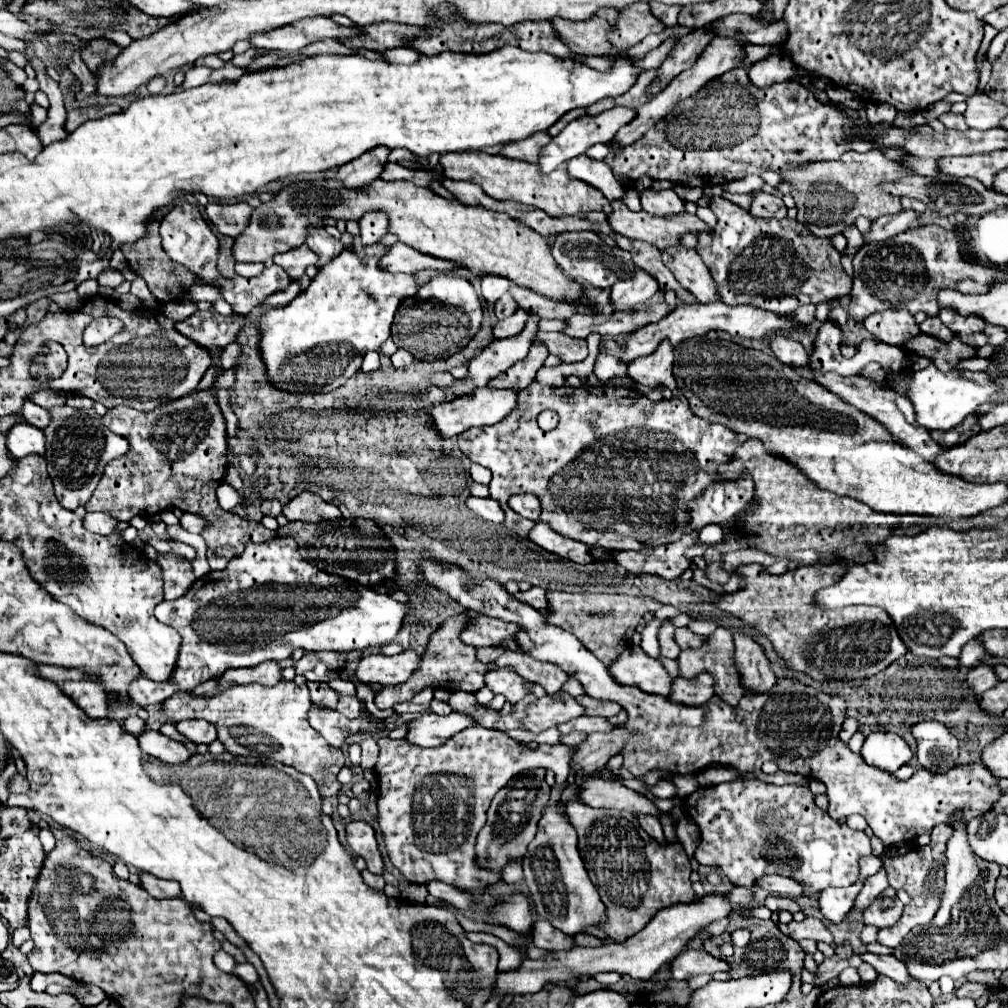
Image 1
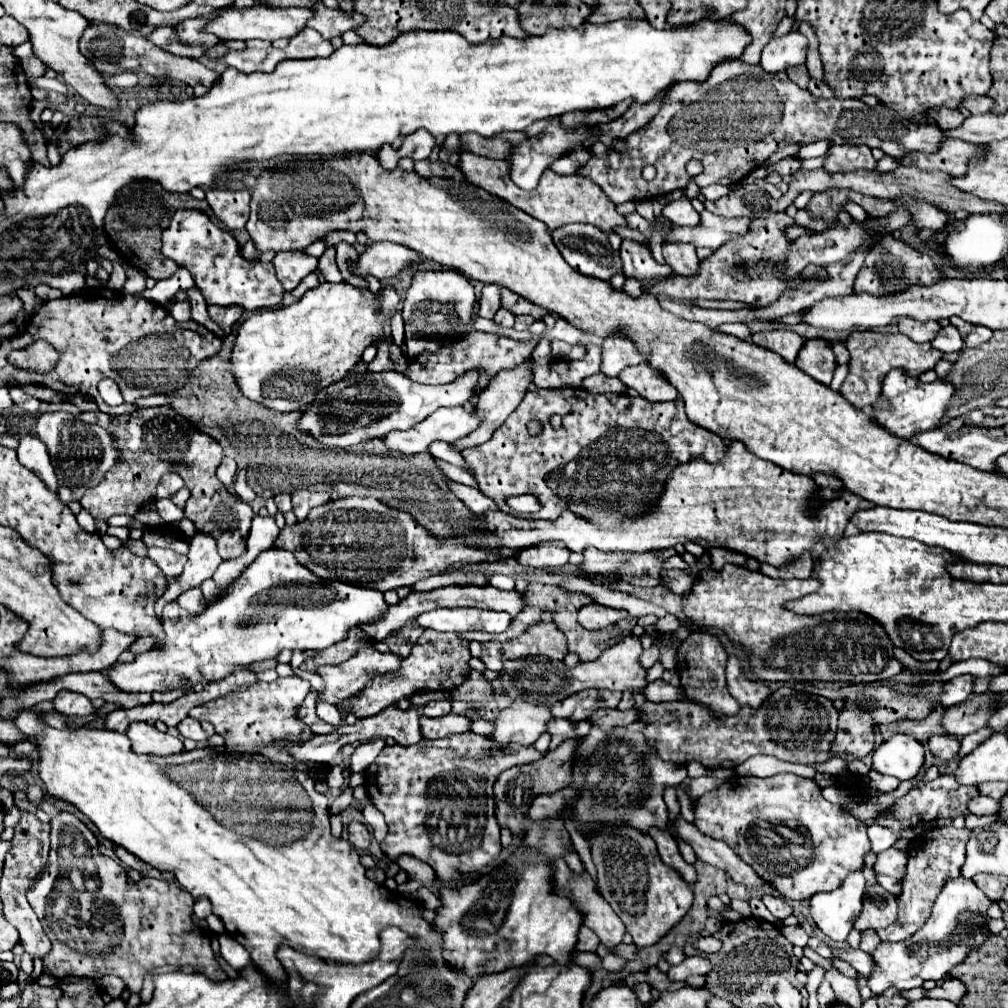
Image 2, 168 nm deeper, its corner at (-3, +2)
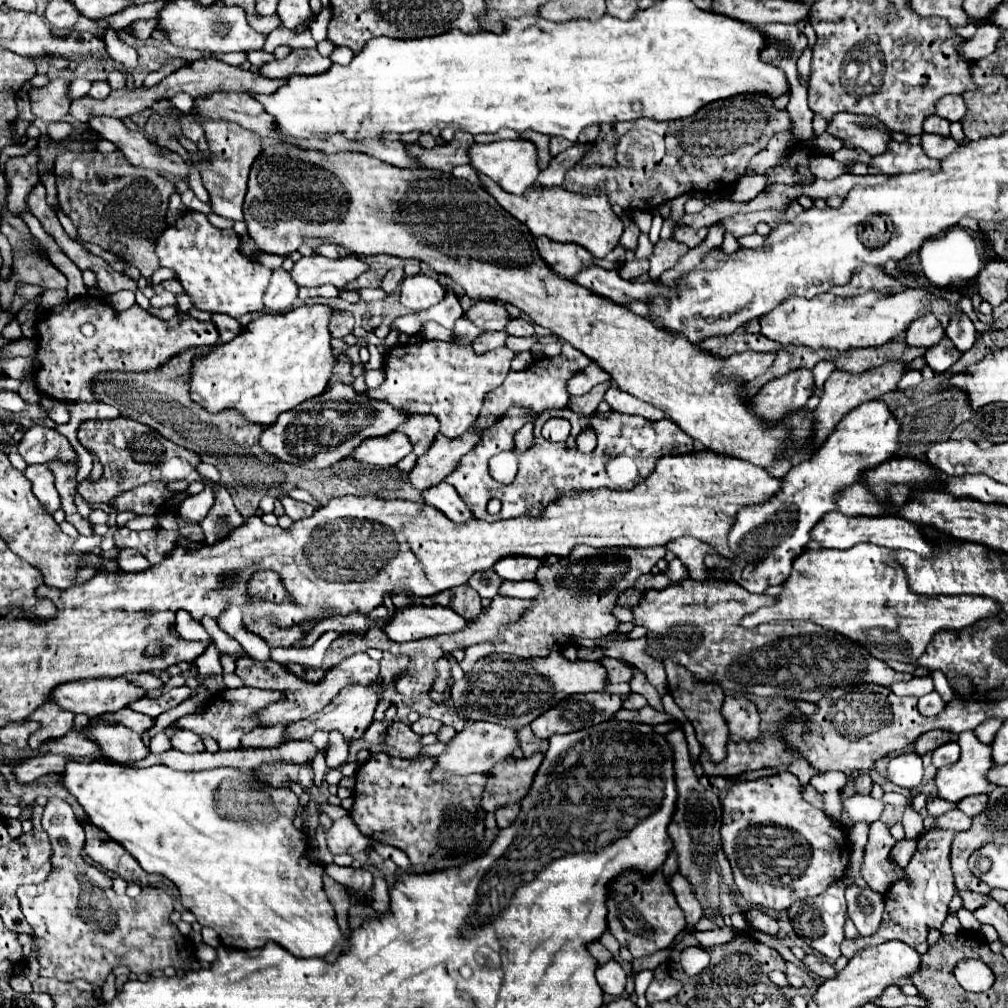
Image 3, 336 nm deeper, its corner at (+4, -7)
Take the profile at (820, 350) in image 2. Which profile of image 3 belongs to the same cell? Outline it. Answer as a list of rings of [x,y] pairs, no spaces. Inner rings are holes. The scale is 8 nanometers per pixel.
[[[794,370],[768,382],[750,402],[754,404],[754,416],[778,424],[778,420],[784,420],[784,416],[794,412],[794,408],[802,408],[806,404],[812,396],[812,386],[812,370]]]

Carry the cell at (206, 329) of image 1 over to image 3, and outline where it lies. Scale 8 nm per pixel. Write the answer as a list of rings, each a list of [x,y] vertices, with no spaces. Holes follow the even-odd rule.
[[[214,314],[212,316],[218,332],[220,332],[220,342],[226,342],[226,340],[232,340],[232,336],[238,336],[238,332],[242,330],[242,324],[232,318],[232,316],[222,316],[222,314]]]

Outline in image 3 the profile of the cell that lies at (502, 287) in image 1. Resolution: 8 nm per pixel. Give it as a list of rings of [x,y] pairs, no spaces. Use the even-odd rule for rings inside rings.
[[[466,318],[456,320],[456,324],[454,324],[452,332],[454,332],[454,336],[456,336],[456,342],[458,342],[458,344],[472,344],[472,342],[474,342],[474,338],[480,334],[480,330],[478,330],[470,320],[466,320]]]

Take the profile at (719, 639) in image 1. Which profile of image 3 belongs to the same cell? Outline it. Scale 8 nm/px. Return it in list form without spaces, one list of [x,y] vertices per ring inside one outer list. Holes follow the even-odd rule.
[[[670,660],[664,662],[664,668],[666,668],[668,688],[670,688],[670,694],[672,694],[674,702],[682,708],[684,716],[694,726],[696,738],[698,738],[700,746],[708,752],[710,762],[720,764],[726,758],[726,740],[728,740],[728,728],[726,728],[726,722],[720,714],[720,708],[722,708],[722,702],[724,702],[724,690],[718,684],[694,680],[694,676],[686,668],[682,668],[680,664],[674,664]]]

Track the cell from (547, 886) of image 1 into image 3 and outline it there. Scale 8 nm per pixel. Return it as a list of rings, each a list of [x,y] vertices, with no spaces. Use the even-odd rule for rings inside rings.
[[[618,962],[598,966],[596,980],[598,980],[604,994],[610,994],[610,996],[622,996],[624,994],[626,974],[624,974],[624,970],[622,970],[622,966]]]

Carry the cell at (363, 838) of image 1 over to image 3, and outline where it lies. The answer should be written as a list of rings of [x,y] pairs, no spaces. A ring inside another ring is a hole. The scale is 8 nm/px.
[[[344,816],[326,830],[326,844],[332,854],[356,854],[370,844],[370,838],[362,836],[350,816]]]

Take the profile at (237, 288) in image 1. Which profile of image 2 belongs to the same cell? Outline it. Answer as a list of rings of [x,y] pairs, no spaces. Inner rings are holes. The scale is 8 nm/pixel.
[[[197,209],[175,211],[171,225],[163,231],[163,255],[189,269],[193,279],[197,277],[197,287],[209,305],[241,305],[247,311],[257,311],[281,305],[285,295],[271,263],[245,261],[231,233],[213,225],[211,219]]]

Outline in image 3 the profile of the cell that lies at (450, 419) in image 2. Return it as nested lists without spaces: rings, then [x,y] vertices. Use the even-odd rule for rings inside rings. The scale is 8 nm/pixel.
[[[390,432],[390,436],[364,440],[350,454],[350,458],[362,464],[386,468],[386,466],[394,466],[398,460],[402,460],[410,452],[412,452],[410,440],[402,432]]]

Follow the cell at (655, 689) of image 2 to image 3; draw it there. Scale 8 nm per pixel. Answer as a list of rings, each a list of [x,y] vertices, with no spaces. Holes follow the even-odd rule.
[[[630,694],[624,702],[622,702],[622,708],[626,708],[626,710],[640,710],[640,708],[644,708],[648,702],[646,702],[646,698],[642,696],[642,694]]]

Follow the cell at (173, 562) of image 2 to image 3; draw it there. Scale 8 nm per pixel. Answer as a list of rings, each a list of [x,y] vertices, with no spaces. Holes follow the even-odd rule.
[[[124,548],[118,552],[118,568],[122,572],[142,572],[148,566],[150,566],[150,562],[138,550]]]

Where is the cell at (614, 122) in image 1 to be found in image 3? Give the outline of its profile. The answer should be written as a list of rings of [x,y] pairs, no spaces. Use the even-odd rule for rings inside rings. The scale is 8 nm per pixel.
[[[498,140],[490,144],[472,144],[470,146],[470,164],[484,176],[492,178],[510,194],[524,194],[538,176],[536,164],[536,146],[528,140]]]

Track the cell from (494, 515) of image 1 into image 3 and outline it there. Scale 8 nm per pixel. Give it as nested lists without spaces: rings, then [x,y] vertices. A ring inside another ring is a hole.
[[[440,482],[434,488],[428,488],[426,492],[422,492],[422,498],[424,498],[424,502],[428,506],[438,508],[440,512],[444,512],[454,522],[464,522],[464,520],[472,518],[472,512],[460,500],[458,492],[450,484],[446,484],[446,482]]]

